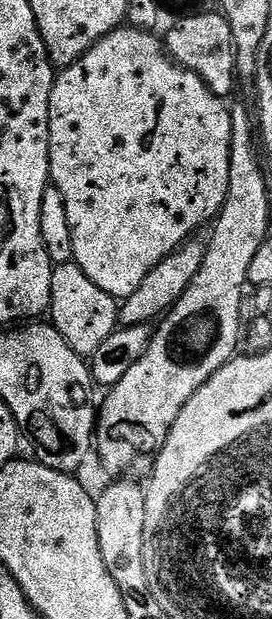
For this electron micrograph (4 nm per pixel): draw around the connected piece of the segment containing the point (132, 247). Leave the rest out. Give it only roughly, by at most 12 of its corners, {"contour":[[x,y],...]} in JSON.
{"contour":[[155,32],[50,91],[72,261],[111,297],[230,187],[232,115]]}

